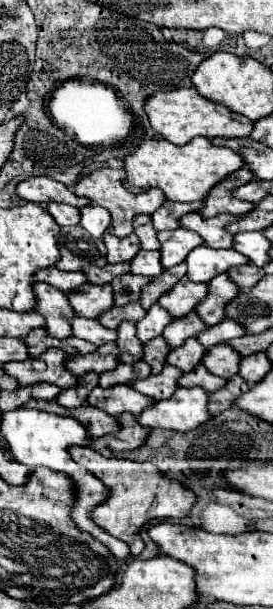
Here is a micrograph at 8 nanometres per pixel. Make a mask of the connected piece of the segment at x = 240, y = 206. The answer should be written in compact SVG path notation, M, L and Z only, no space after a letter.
M247 167L241 169L239 173L233 173L233 177L221 181L221 185L215 185L211 189L209 197L205 199L205 207L201 209L201 213L205 217L215 217L215 215L221 215L221 213L233 213L233 215L241 217L241 215L251 213L255 209L255 205L247 203L247 201L241 201L241 199L235 199L231 193L237 187L241 187L241 185L253 181L253 179L255 179L255 175Z

